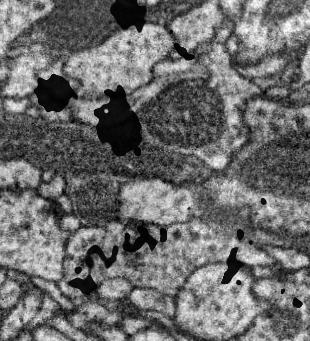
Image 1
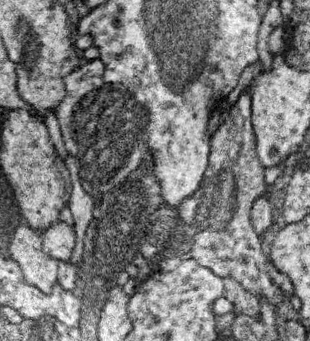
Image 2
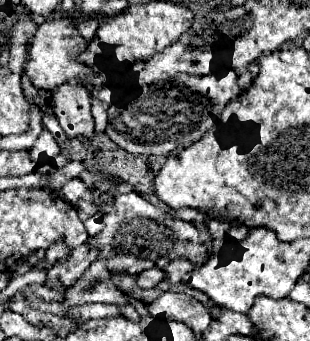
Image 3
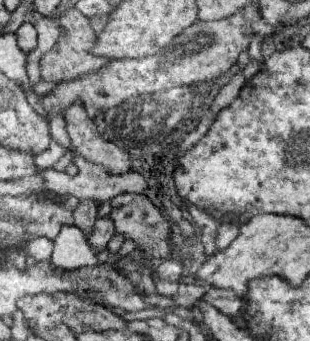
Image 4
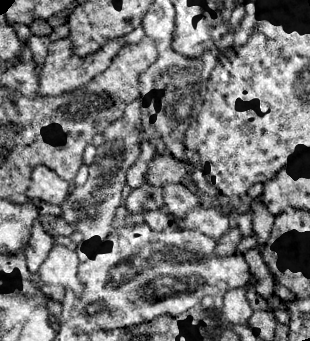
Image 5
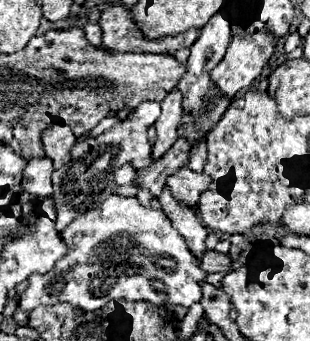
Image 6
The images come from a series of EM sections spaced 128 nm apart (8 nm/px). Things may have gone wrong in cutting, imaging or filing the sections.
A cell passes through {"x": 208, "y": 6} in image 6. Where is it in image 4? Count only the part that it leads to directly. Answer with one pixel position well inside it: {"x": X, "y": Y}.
{"x": 141, "y": 26}

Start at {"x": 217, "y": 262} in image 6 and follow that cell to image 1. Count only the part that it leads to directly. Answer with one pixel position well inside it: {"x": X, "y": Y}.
{"x": 116, "y": 290}

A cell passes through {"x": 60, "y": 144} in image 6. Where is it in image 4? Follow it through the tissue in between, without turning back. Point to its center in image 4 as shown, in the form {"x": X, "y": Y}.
{"x": 20, "y": 127}

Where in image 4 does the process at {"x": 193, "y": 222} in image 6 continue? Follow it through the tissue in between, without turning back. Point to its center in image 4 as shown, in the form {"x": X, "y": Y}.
{"x": 97, "y": 184}

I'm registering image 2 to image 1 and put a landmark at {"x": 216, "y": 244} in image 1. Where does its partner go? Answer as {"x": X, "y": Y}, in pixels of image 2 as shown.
{"x": 238, "y": 122}

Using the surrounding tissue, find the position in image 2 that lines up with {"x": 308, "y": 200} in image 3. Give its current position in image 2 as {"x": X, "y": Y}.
{"x": 219, "y": 22}

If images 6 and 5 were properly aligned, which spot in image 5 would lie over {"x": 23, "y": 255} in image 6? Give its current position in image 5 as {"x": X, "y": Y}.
{"x": 56, "y": 285}

